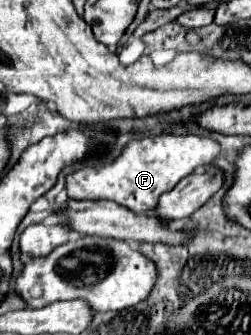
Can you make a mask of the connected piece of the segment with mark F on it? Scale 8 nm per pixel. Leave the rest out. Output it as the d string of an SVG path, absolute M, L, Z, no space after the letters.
M154 135L128 141L120 155L102 165L86 165L68 173L68 197L82 199L108 199L128 207L134 213L155 216L158 197L176 187L176 183L198 167L208 167L220 155L220 143L200 135Z

